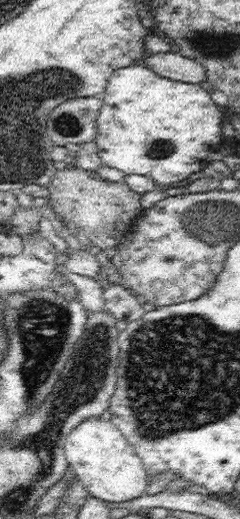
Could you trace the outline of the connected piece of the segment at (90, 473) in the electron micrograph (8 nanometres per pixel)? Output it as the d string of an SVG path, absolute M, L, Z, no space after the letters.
M98 417L83 420L65 439L64 453L77 480L92 496L112 503L122 503L146 494L148 472L132 443L111 422Z

